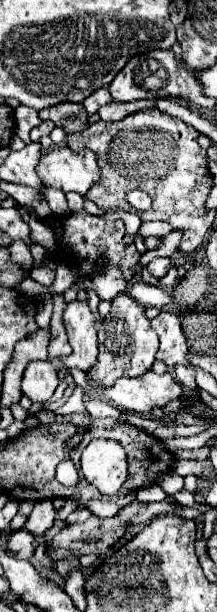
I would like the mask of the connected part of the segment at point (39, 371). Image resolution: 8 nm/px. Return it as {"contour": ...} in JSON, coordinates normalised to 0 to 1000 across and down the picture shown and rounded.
{"contour":[[[147,590],[101,616],[101,639],[147,658],[203,658],[249,645],[267,629],[258,600],[230,590]]]}

